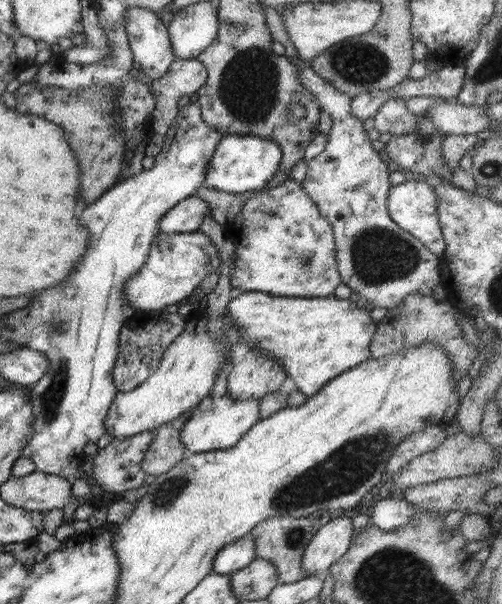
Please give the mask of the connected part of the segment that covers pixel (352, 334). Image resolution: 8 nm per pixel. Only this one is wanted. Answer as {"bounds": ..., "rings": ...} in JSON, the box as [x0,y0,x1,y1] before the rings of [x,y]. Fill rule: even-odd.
{"bounds":[226,291,377,396],"rings":[[[249,291],[236,293],[227,304],[226,311],[238,327],[239,342],[251,350],[261,350],[271,360],[281,363],[281,368],[295,381],[295,387],[306,396],[315,395],[330,379],[367,362],[371,357],[369,346],[377,321],[369,316],[365,308],[356,306],[355,297],[343,300],[333,295],[329,298],[283,298]]]}

